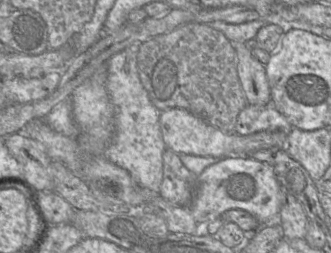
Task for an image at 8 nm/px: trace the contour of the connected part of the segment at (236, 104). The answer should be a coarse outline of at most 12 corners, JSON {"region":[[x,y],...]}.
{"region":[[188,22],[140,44],[160,110],[235,133],[248,104],[233,43]]}

